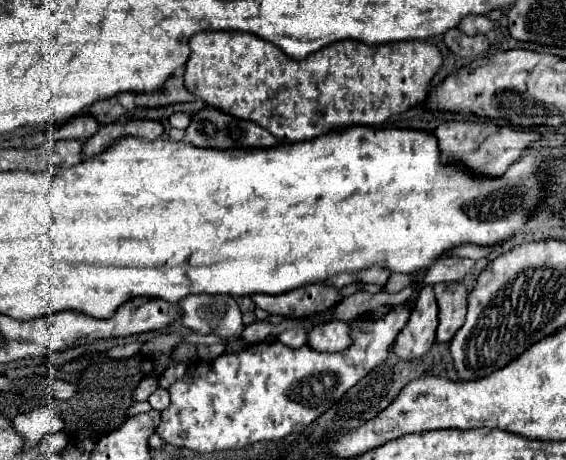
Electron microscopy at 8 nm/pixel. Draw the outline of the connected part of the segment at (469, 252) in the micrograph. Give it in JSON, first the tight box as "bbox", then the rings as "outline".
{"bbox":[451,246,493,260],"outline":[[[463,246],[463,248],[455,248],[451,254],[457,254],[461,258],[473,258],[473,260],[481,260],[485,256],[489,256],[493,252],[493,248],[475,248],[475,246]]]}

